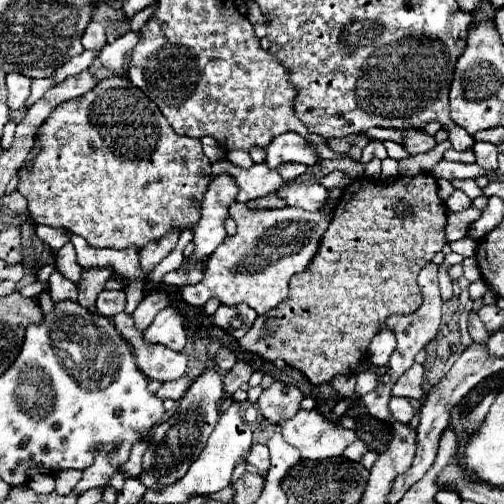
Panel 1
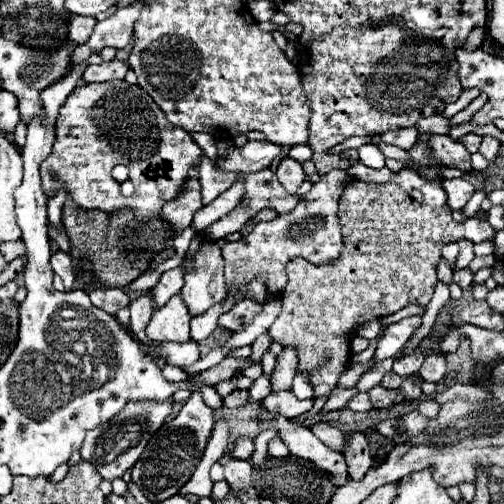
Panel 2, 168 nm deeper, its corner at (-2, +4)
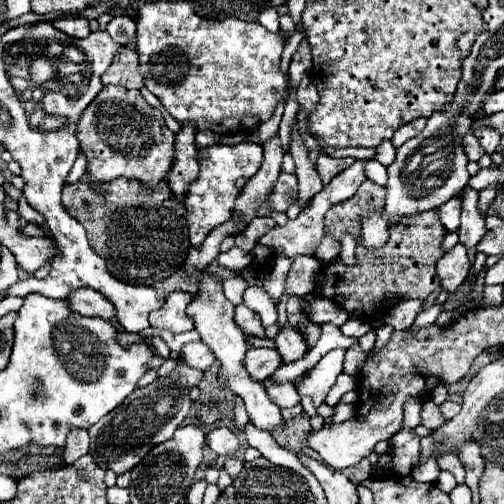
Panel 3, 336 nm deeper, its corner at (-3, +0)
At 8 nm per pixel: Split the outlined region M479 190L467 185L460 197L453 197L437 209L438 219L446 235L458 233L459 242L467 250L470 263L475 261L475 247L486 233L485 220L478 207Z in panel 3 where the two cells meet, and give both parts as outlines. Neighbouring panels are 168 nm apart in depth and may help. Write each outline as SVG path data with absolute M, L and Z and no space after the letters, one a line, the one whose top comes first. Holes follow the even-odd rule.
M467 185L460 194L461 224L458 228L459 242L467 250L470 263L475 261L475 247L486 233L485 220L478 207L479 190Z
M453 197L437 209L438 219L445 229L446 235L458 231L461 224L461 201L460 197Z

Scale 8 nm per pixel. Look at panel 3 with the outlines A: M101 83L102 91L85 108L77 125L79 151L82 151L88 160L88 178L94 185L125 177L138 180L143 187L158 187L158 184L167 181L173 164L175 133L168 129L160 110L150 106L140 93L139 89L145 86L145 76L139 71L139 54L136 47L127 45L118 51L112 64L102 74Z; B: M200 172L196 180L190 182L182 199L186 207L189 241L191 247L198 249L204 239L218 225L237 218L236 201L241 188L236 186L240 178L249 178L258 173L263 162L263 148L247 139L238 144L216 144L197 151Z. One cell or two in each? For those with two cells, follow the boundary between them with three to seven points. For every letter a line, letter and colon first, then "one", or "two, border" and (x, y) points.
A: two, border (103, 85), (115, 84), (138, 89)
B: one

